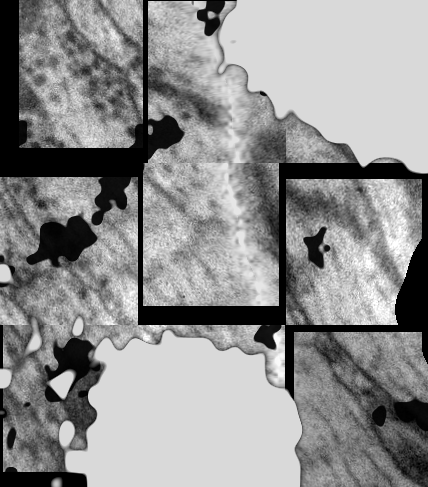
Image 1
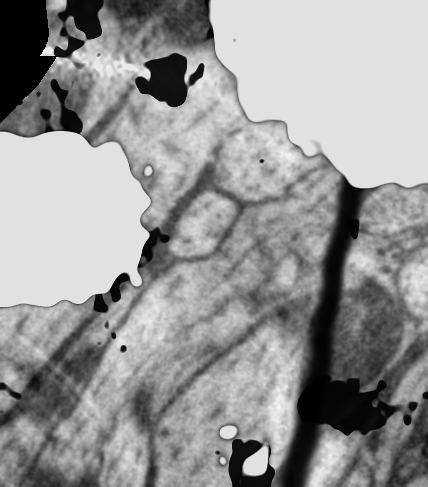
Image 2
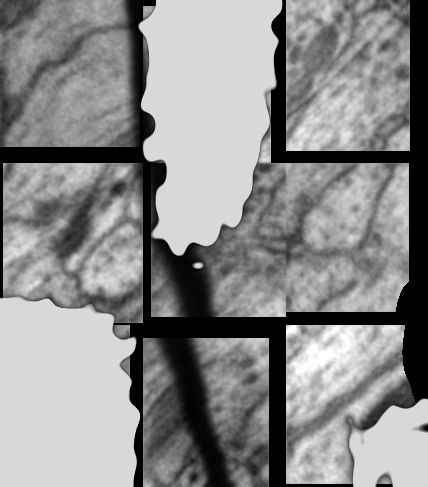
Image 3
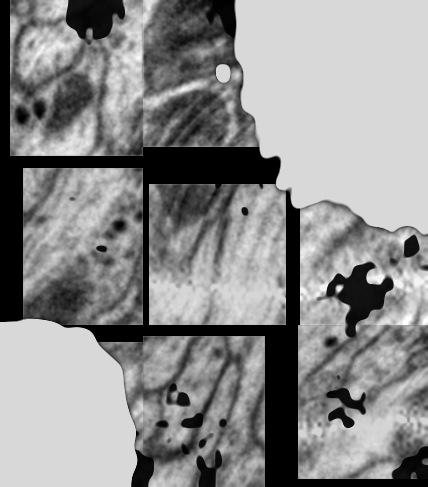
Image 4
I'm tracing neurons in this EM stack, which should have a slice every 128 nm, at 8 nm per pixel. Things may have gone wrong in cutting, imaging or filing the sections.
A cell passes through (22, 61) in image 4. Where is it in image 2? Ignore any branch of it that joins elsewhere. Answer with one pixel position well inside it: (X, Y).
(425, 286)

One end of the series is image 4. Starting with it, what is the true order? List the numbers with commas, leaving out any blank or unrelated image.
4, 3, 1, 2

